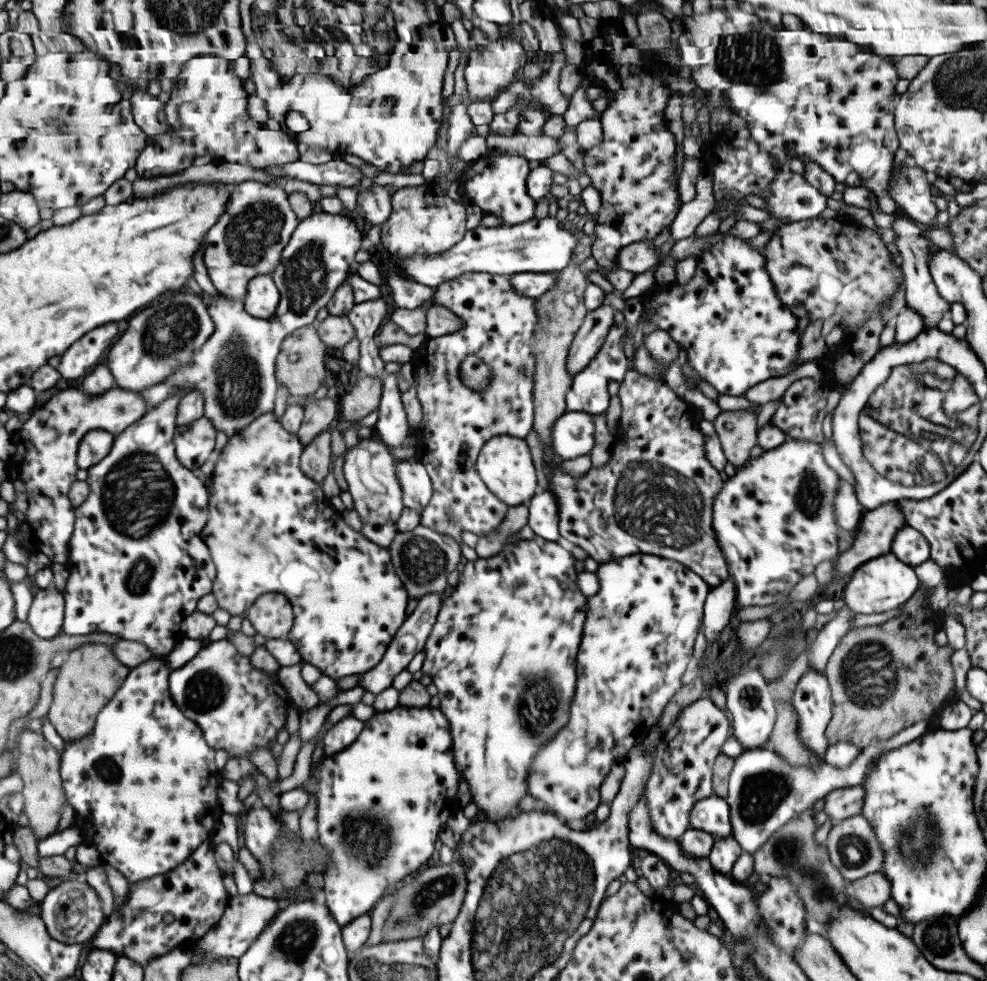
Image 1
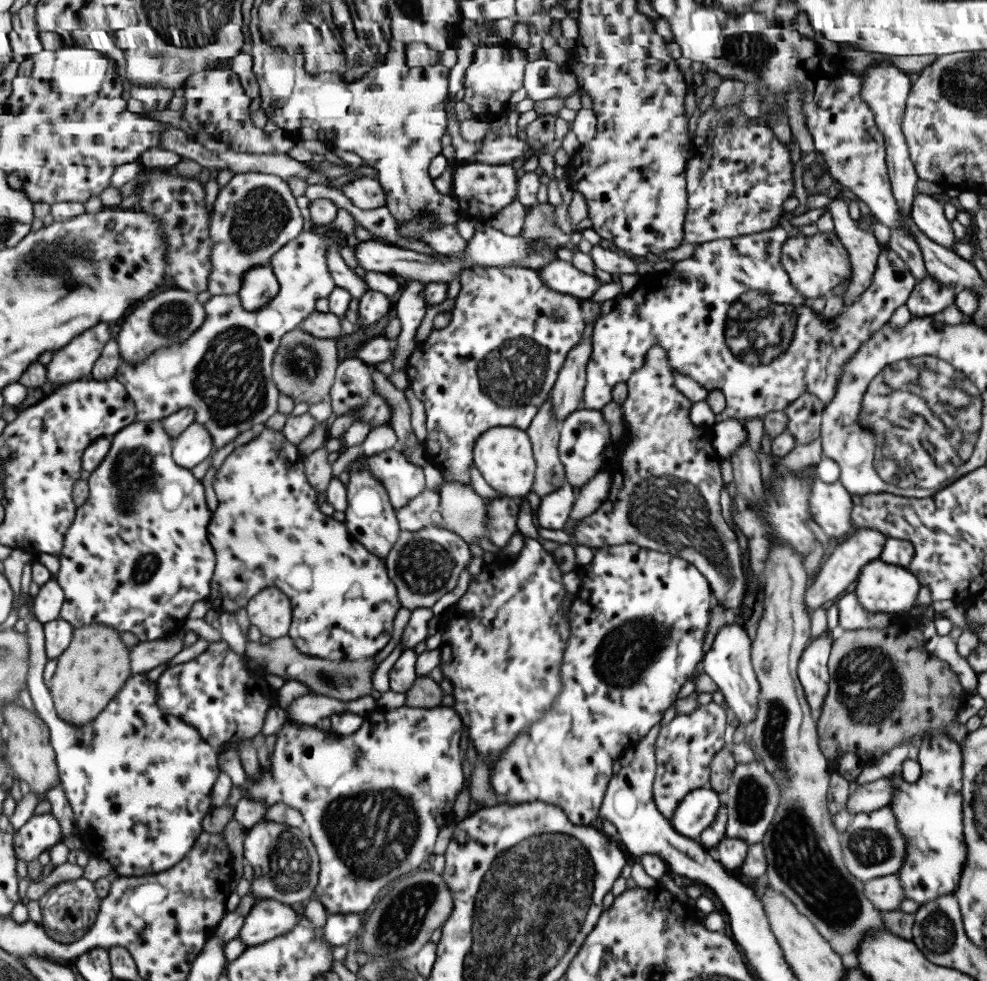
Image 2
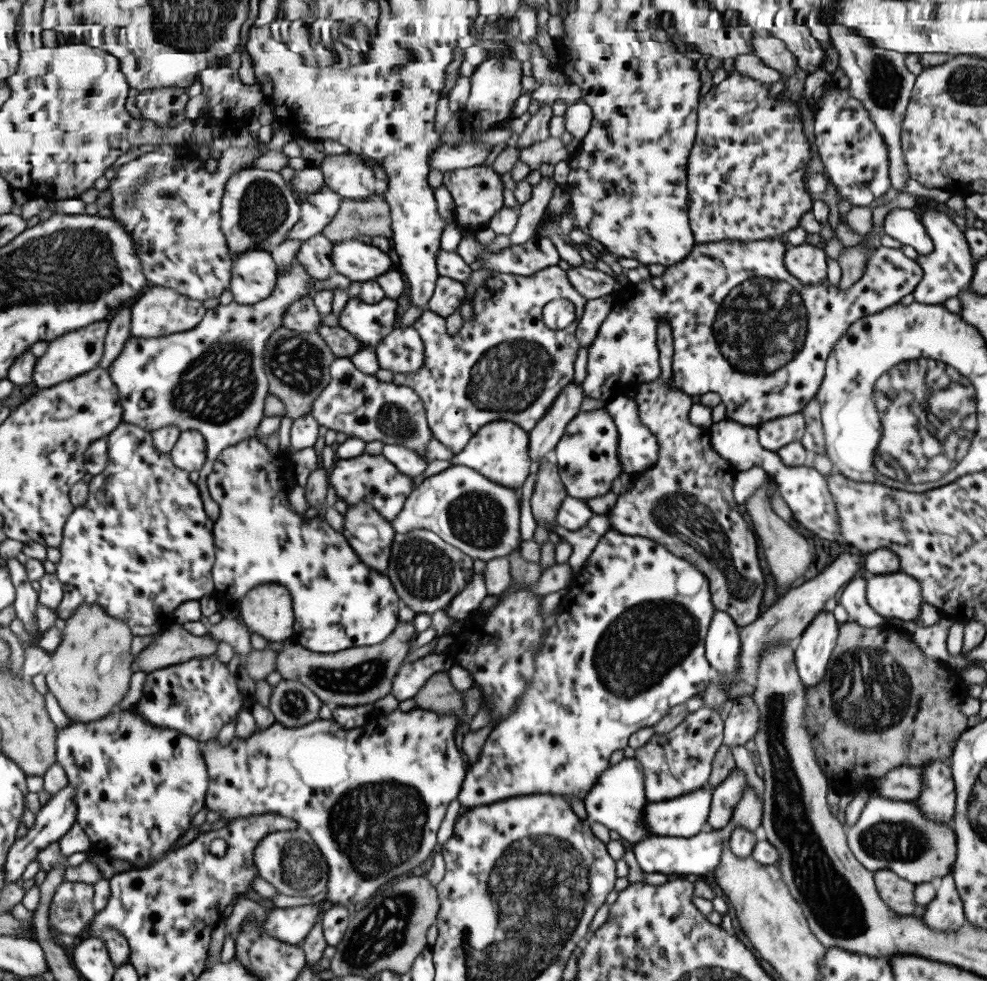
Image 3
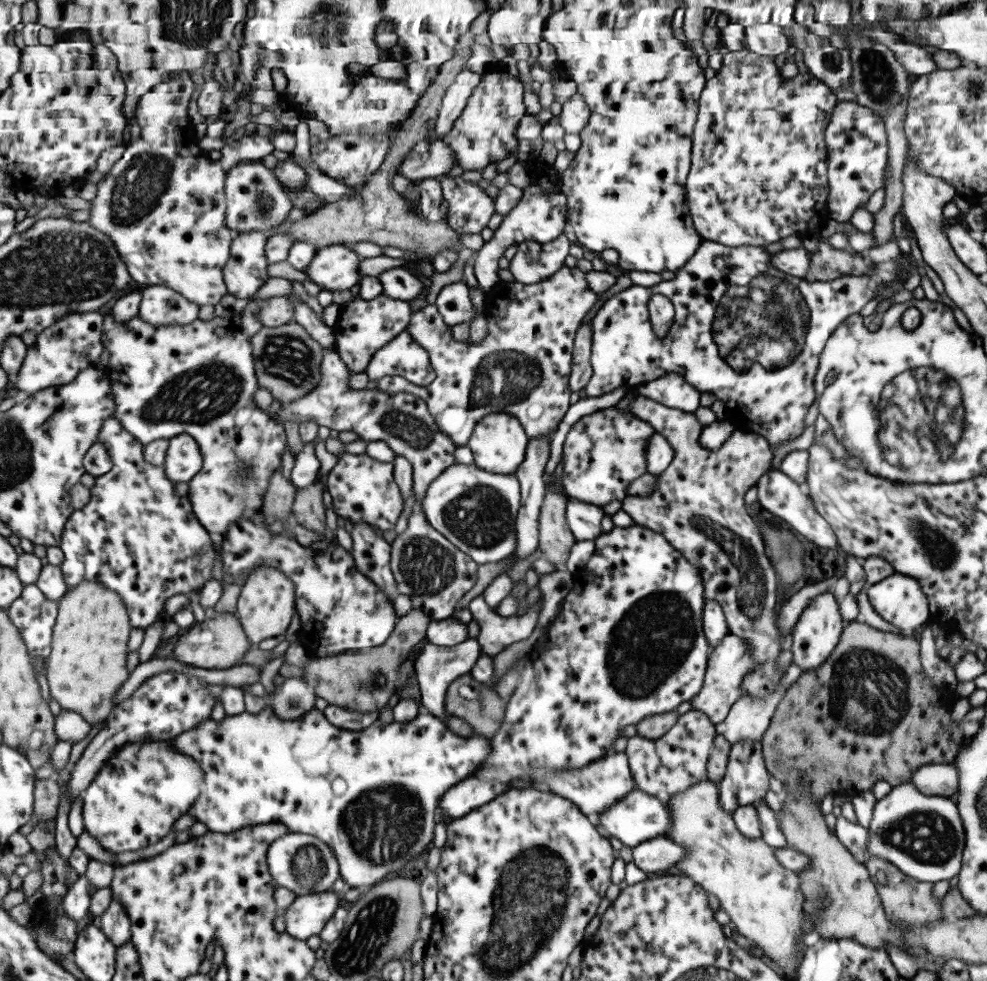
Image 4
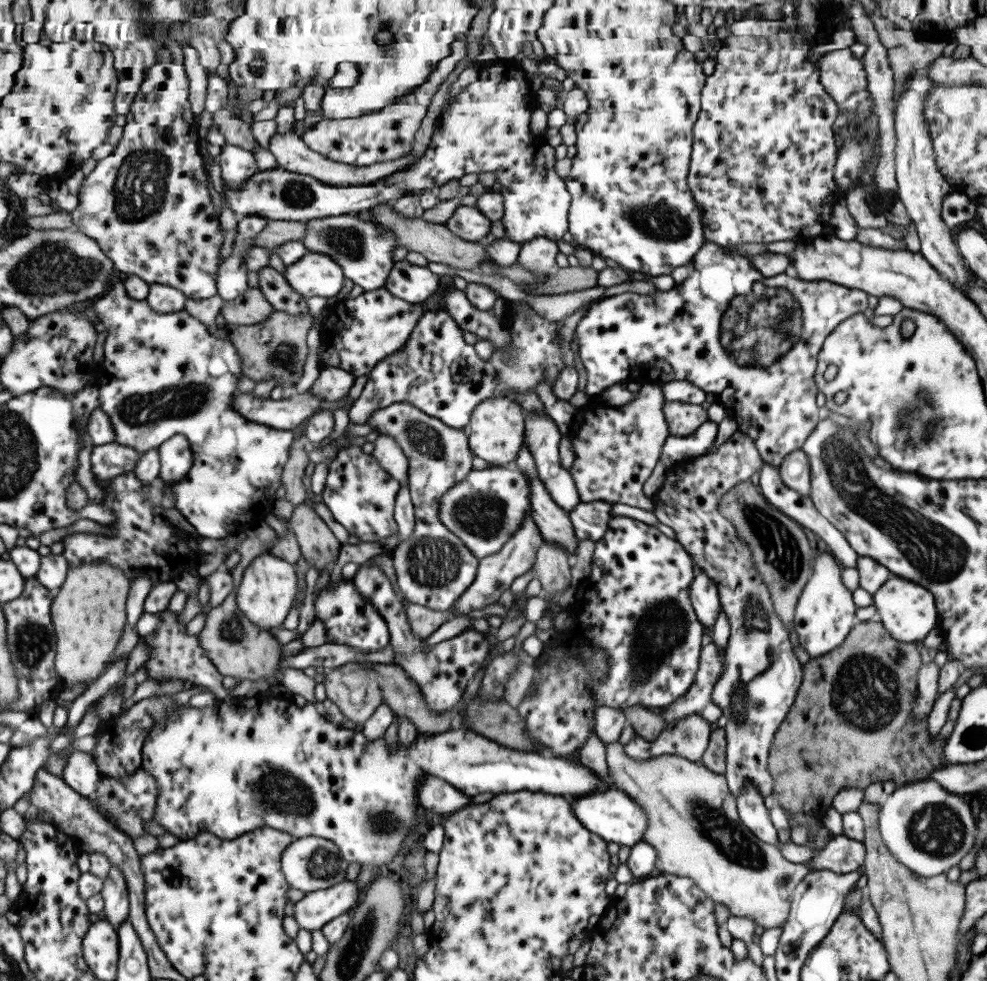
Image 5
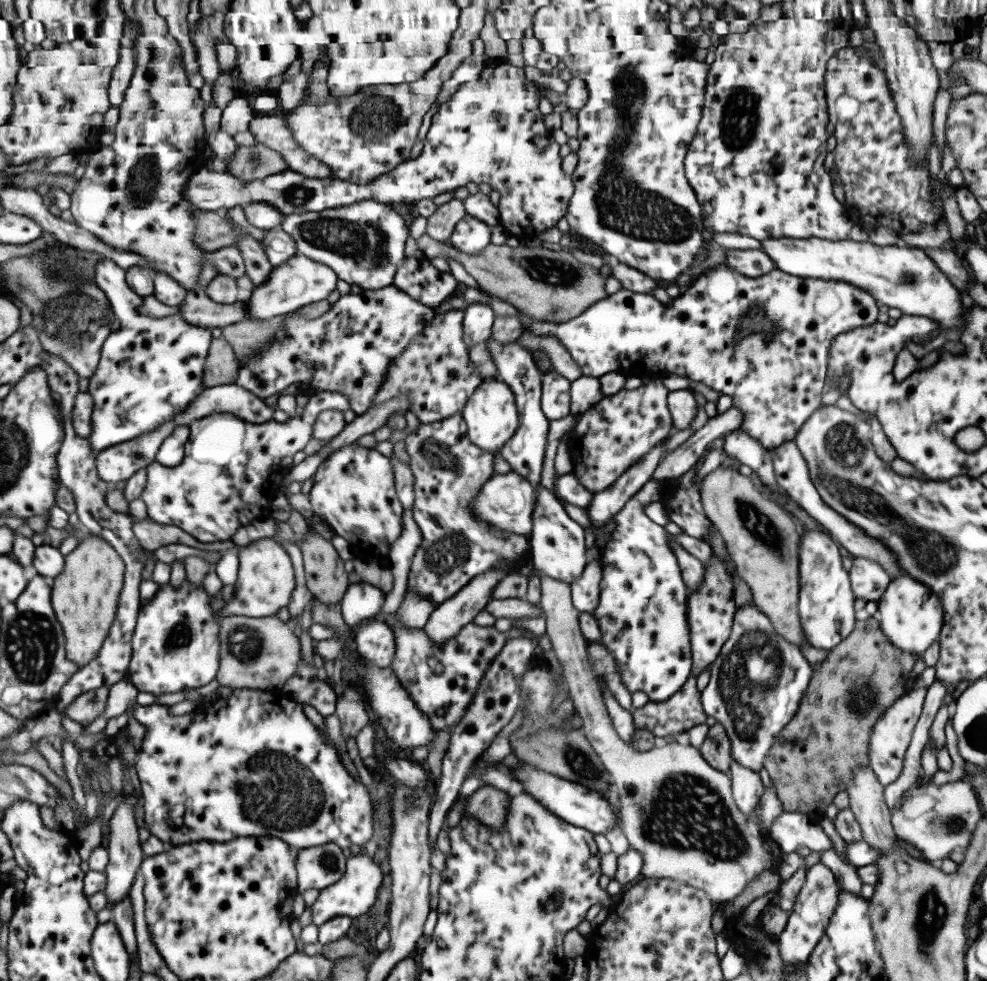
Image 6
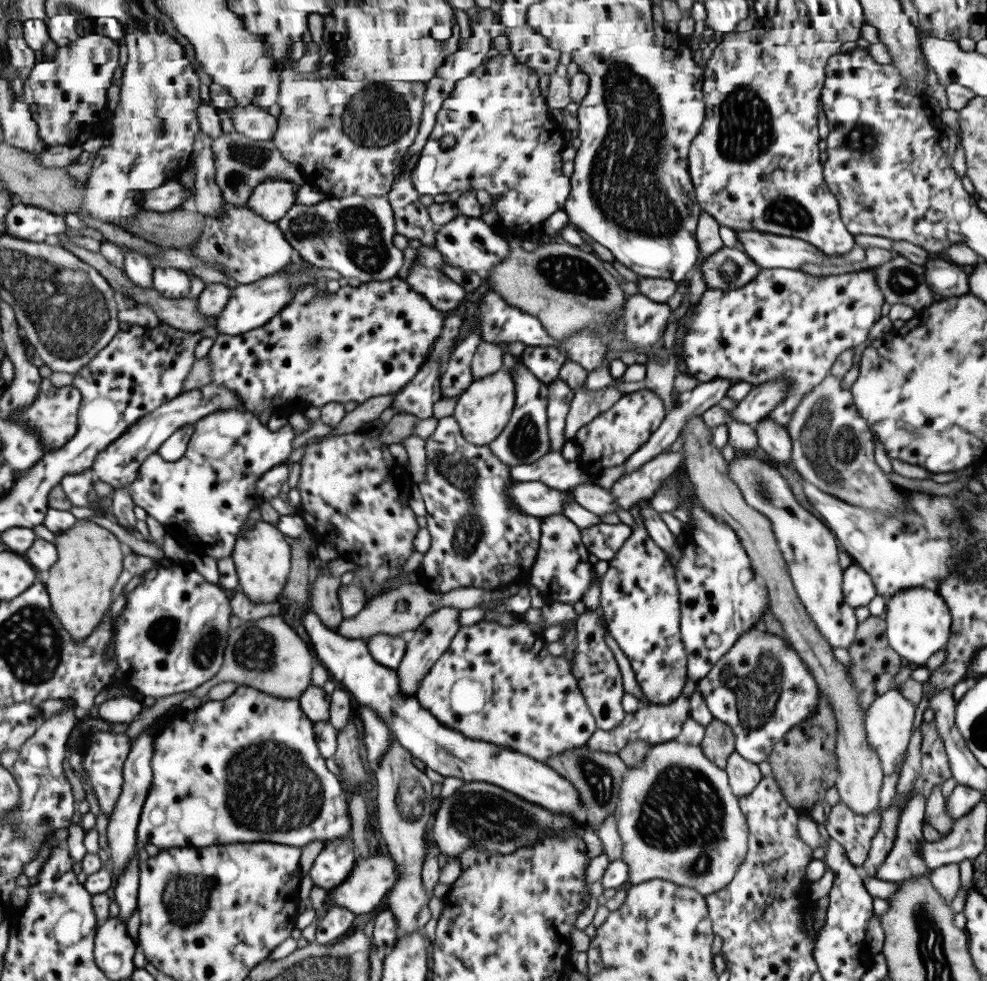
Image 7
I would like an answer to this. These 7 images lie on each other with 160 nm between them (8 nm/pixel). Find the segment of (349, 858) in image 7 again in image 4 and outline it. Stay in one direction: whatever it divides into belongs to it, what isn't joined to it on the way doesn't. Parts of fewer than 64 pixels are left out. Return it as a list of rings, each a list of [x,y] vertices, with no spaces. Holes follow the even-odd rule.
[[[287,832],[280,836],[269,845],[265,860],[271,878],[279,887],[292,890],[297,897],[329,891],[331,884],[340,878],[333,851],[324,842],[308,834]]]

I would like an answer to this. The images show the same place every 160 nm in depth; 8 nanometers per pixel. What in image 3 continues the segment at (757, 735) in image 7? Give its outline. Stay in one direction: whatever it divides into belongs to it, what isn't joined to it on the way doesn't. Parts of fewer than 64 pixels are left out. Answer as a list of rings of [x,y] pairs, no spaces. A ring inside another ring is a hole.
[[[667,321],[657,323],[656,337],[659,375],[651,382],[638,384],[633,398],[640,423],[657,439],[658,457],[647,470],[631,473],[633,487],[617,495],[615,504],[605,515],[608,516],[611,529],[621,531],[621,534],[653,540],[677,558],[692,563],[708,581],[713,609],[725,612],[738,628],[745,627],[760,616],[759,605],[763,590],[770,584],[767,574],[761,573],[759,567],[756,534],[746,516],[737,512],[738,504],[732,491],[733,477],[737,470],[712,449],[707,428],[695,426],[688,421],[688,410],[692,405],[690,395],[669,387],[669,381],[672,380],[672,334]],[[735,766],[715,788],[712,788],[705,822],[706,829],[717,830],[729,824],[745,785],[745,775],[739,767]]]

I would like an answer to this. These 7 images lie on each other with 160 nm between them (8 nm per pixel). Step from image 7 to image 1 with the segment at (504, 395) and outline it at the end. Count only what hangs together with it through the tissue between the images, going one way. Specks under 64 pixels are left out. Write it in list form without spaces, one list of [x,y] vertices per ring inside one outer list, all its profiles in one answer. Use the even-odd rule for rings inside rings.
[[[509,435],[492,436],[484,442],[475,460],[475,470],[485,486],[508,507],[528,501],[537,492],[535,466],[523,439]]]

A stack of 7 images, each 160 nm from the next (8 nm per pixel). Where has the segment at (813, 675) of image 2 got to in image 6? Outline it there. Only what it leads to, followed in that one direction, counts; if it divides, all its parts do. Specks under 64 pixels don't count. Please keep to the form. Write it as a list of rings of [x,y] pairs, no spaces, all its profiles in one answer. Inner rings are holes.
[[[807,530],[800,536],[798,546],[798,604],[799,626],[805,633],[807,644],[812,648],[831,651],[854,628],[853,592],[848,572],[842,567],[840,546],[825,532]]]

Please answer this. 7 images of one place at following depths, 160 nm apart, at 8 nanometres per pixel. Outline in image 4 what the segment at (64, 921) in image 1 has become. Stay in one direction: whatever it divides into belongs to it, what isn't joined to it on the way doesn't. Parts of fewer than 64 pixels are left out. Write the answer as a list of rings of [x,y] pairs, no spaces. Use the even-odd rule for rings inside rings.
[[[80,875],[70,885],[70,889],[64,898],[64,907],[68,915],[76,921],[83,920],[87,914],[91,915],[90,906],[92,905],[92,898],[98,889],[98,886],[95,886],[87,876]]]

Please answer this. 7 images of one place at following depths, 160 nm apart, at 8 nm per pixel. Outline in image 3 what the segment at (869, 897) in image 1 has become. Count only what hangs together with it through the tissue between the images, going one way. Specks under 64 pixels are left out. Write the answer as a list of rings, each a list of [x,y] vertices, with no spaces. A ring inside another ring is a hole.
[[[890,870],[873,871],[872,879],[881,900],[896,915],[911,915],[916,905],[913,901],[913,883],[899,878]]]

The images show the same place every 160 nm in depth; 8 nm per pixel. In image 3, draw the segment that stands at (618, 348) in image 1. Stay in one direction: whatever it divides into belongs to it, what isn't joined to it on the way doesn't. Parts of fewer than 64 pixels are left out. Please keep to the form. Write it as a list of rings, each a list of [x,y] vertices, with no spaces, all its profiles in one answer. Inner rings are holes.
[[[773,237],[766,240],[755,240],[748,242],[738,241],[720,241],[709,242],[706,244],[694,244],[691,252],[681,262],[673,264],[673,266],[665,267],[663,273],[657,276],[651,276],[639,282],[629,282],[620,288],[613,296],[611,308],[608,310],[607,316],[602,320],[598,328],[596,337],[587,348],[586,375],[581,383],[582,392],[589,398],[601,400],[608,403],[611,399],[623,395],[629,390],[636,391],[638,384],[651,382],[657,379],[659,375],[658,368],[658,348],[656,337],[656,326],[659,321],[667,321],[672,334],[672,383],[673,387],[681,392],[689,395],[701,395],[705,392],[715,392],[721,398],[723,406],[725,406],[725,417],[731,421],[738,422],[743,426],[753,427],[757,430],[762,422],[787,416],[789,414],[799,413],[800,410],[814,398],[814,394],[819,389],[824,375],[824,364],[836,343],[836,340],[845,332],[845,329],[865,315],[875,314],[888,306],[893,306],[902,300],[905,294],[909,294],[922,277],[920,264],[916,260],[911,260],[901,254],[901,250],[895,248],[885,248],[885,246],[877,246],[873,254],[866,260],[864,271],[861,278],[854,282],[851,286],[841,290],[840,286],[829,285],[827,280],[821,284],[810,284],[799,282],[788,273],[782,261],[782,253],[786,250],[785,245],[781,241],[781,237]]]

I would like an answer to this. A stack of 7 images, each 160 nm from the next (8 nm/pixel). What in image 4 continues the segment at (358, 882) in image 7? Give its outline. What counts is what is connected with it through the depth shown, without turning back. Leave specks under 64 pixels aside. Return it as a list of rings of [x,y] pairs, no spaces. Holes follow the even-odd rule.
[[[330,890],[298,896],[284,910],[284,932],[301,940],[319,934],[337,907],[342,905]]]

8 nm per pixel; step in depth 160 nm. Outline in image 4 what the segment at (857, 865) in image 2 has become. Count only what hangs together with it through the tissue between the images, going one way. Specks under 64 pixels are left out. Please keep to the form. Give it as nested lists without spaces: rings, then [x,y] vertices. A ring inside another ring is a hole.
[[[913,783],[891,788],[872,808],[867,843],[868,858],[881,858],[902,874],[919,882],[949,880],[959,872],[964,849],[964,830],[953,797],[925,795]]]

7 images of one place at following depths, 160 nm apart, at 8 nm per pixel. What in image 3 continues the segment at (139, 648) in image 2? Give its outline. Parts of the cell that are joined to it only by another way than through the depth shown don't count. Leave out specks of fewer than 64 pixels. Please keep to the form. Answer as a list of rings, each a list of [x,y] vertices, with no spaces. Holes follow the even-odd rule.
[[[176,625],[151,643],[137,655],[135,669],[148,673],[153,670],[181,665],[191,659],[203,659],[217,650],[217,641],[209,634],[193,636]]]

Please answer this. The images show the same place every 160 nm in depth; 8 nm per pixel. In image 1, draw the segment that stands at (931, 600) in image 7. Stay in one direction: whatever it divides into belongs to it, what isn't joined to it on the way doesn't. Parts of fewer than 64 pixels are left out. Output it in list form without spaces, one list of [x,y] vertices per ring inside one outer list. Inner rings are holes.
[[[889,552],[864,561],[849,575],[843,589],[843,602],[853,614],[879,614],[903,605],[920,586],[913,568]]]

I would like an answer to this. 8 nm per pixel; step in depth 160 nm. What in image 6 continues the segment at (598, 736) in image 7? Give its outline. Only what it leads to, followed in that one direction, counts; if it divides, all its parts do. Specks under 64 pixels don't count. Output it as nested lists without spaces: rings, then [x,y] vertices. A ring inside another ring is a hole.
[[[692,674],[667,700],[656,703],[648,700],[642,707],[630,711],[634,730],[650,731],[656,741],[660,737],[685,733],[693,726],[705,724],[707,718],[702,711]]]

